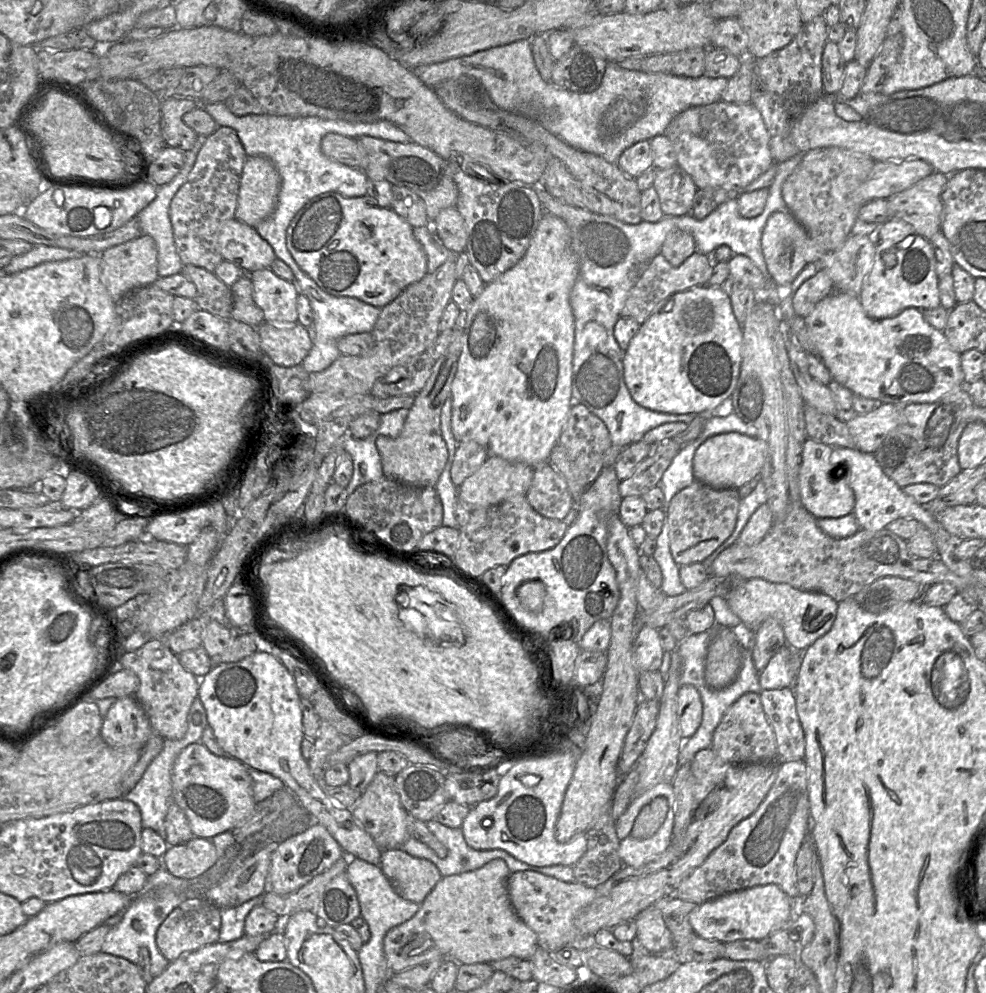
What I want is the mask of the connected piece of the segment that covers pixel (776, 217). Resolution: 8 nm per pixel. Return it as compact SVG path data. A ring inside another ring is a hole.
M789 211L773 212L768 217L761 236L761 247L770 278L778 287L788 287L807 264L820 263L827 254Z

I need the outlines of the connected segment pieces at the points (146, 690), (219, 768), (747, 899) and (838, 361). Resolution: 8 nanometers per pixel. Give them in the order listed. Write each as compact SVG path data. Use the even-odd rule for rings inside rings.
M153 638L135 651L124 652L120 659L123 669L131 670L139 678L135 698L148 716L153 732L164 739L180 740L188 728L187 717L190 707L198 697L199 678L187 671L162 641Z
M200 741L189 744L180 752L172 768L171 781L173 801L185 813L191 830L197 837L211 839L222 832L232 831L249 817L257 804L248 767L230 756L213 754Z
M766 884L731 892L698 904L689 914L689 923L696 935L722 943L737 940L757 940L785 929L791 922L793 900L779 886Z
M833 291L816 304L804 322L815 344L817 356L830 372L832 380L854 395L874 399L878 403L897 405L933 403L962 386L965 381L961 354L952 349L943 331L932 327L917 308L906 308L891 318L874 319L864 311L859 296Z

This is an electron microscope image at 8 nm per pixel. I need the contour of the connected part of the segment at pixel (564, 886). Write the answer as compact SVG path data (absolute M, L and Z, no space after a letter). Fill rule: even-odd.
M533 871L513 872L507 879L507 891L510 903L516 915L537 935L538 947L553 953L565 946L580 946L593 944L592 937L582 937L574 926L578 913L590 904L597 895L596 888L587 887L577 882L564 882L553 877Z

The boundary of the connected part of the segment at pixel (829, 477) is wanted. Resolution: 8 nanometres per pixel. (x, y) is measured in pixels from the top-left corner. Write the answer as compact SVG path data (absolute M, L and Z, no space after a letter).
M807 438L799 469L801 505L816 519L840 518L853 512L855 497L849 485L849 468L844 462L832 462L833 447Z

